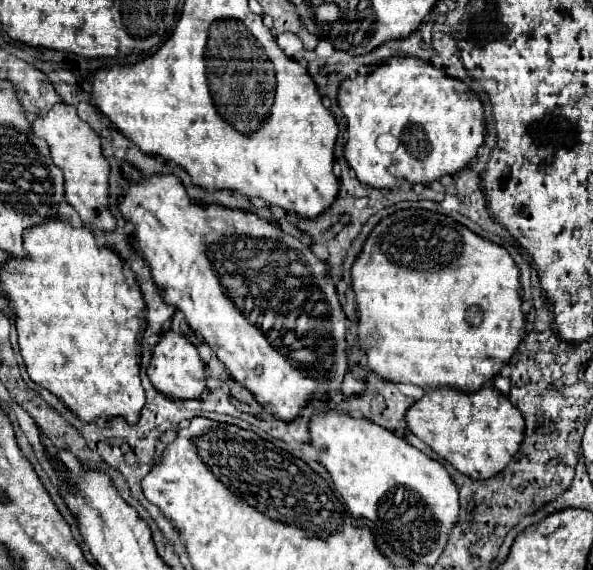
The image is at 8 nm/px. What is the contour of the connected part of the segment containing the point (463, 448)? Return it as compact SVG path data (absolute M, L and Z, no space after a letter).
M435 388L409 408L407 426L441 458L473 480L497 476L517 454L525 436L521 412L495 388L481 388L473 394L457 392L453 388Z

